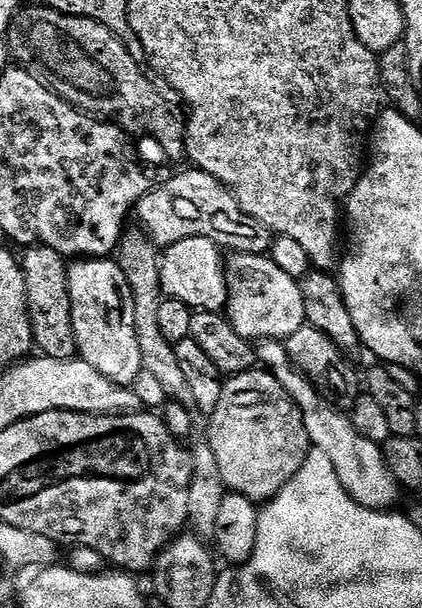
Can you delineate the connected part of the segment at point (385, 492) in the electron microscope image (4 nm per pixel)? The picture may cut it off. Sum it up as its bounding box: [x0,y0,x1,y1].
[257,341,401,511]

